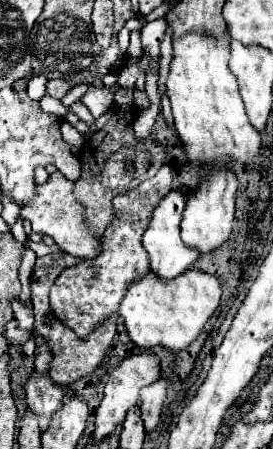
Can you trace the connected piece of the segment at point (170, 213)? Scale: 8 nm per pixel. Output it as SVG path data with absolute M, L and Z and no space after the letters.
M170 192L168 196L164 196L152 214L152 222L148 230L142 236L142 246L150 256L150 270L158 274L158 278L162 280L178 278L188 268L192 268L192 264L198 260L198 252L194 248L184 246L184 242L180 240L180 222L182 222L184 206L186 206L186 198L182 192Z

